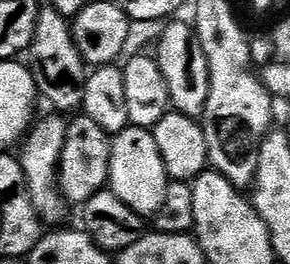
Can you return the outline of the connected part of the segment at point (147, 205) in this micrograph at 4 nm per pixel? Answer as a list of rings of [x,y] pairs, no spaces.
[[[127,126],[124,132],[113,135],[110,143],[110,181],[108,190],[136,212],[142,219],[153,219],[164,208],[172,179],[164,168],[164,156],[156,145],[153,129]]]

